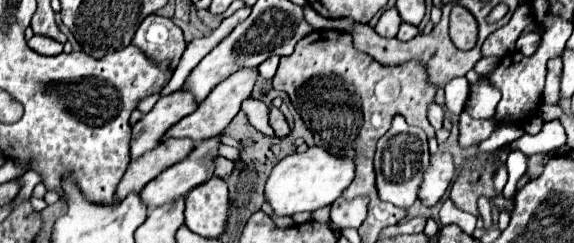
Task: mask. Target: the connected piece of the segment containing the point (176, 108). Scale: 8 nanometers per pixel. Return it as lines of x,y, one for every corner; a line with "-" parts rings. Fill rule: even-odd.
178,90
170,96
162,96
156,102
156,106
148,114
144,114
138,124
132,126
132,144
130,144
132,160
156,148
164,132
184,116
194,112
196,108
198,108
196,100
186,90

